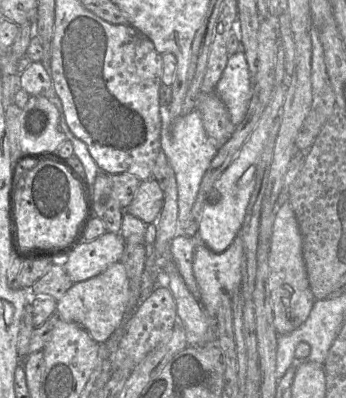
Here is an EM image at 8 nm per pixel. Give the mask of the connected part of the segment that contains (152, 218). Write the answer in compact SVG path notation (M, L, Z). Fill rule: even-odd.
M151 178L140 182L132 202L125 210L146 224L155 224L162 210L164 192L158 182Z

